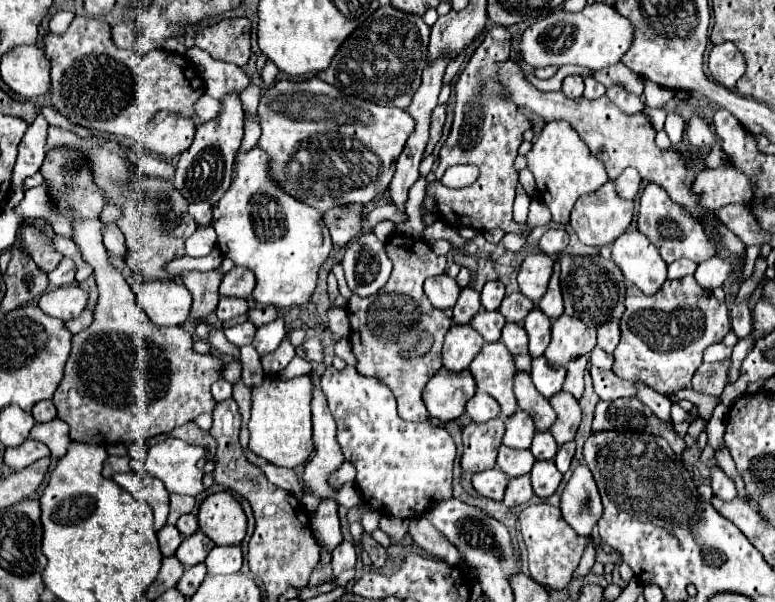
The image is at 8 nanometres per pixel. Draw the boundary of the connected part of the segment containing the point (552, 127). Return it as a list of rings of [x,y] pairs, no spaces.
[[[563,121],[545,123],[541,135],[527,153],[527,167],[535,175],[539,199],[547,203],[557,225],[569,223],[569,213],[581,195],[593,193],[609,181],[605,165],[589,151],[589,147],[585,147],[585,141],[577,131]]]

